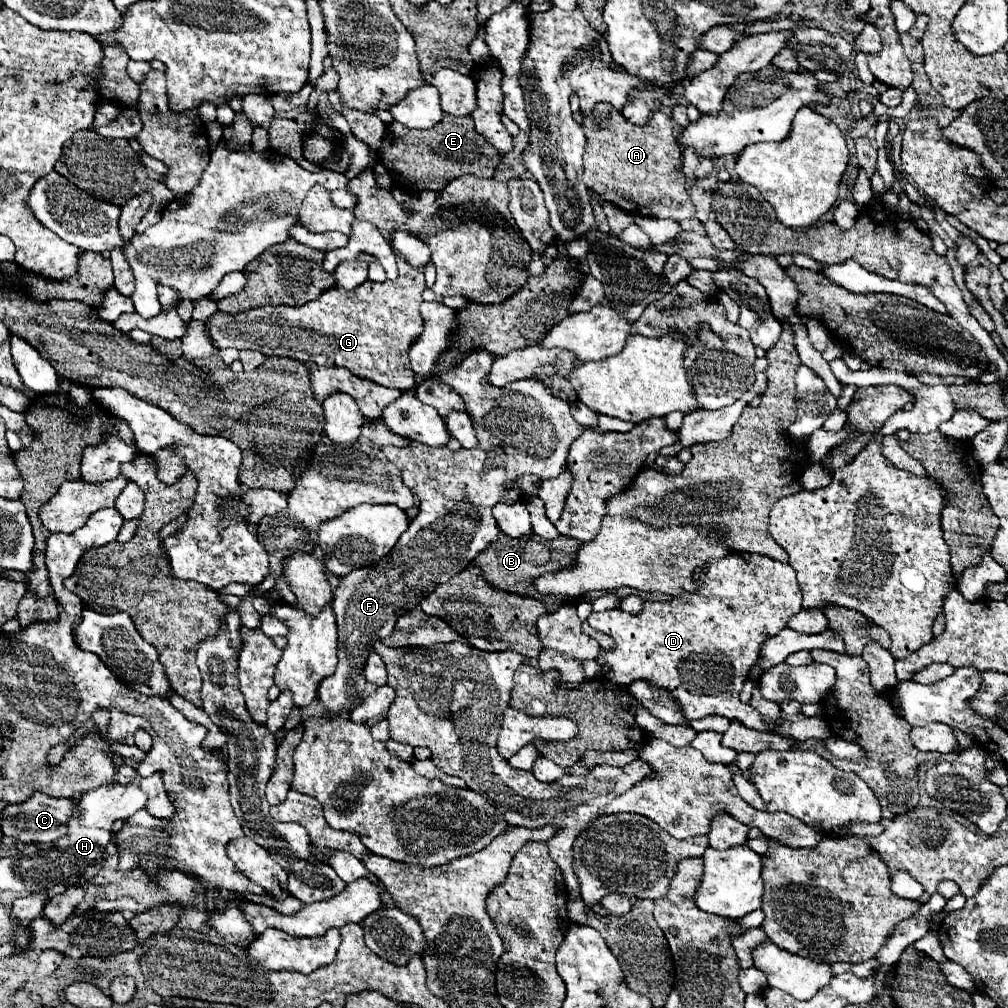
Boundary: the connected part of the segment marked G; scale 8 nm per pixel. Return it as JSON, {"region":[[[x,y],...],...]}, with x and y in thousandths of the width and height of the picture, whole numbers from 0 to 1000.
{"region":[[[395,257],[395,271],[391,279],[363,279],[349,289],[333,283],[300,305],[264,303],[232,313],[214,309],[202,320],[204,330],[216,346],[252,346],[262,352],[282,352],[319,364],[343,364],[379,384],[405,388],[411,384],[405,344],[419,330],[415,305],[423,279],[419,269],[411,269],[399,257]]]}

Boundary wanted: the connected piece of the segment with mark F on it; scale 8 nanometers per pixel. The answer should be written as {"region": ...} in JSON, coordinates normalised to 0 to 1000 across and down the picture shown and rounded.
{"region":[[[468,348],[452,366],[437,372],[440,380],[448,382],[454,388],[464,404],[464,412],[468,414],[470,426],[474,430],[472,445],[456,445],[452,449],[446,449],[444,443],[425,443],[415,438],[407,438],[407,443],[401,445],[379,443],[385,457],[389,457],[397,465],[401,481],[417,493],[417,509],[407,517],[407,523],[395,535],[393,545],[381,551],[381,555],[377,555],[373,561],[353,564],[347,570],[339,572],[331,586],[333,600],[329,594],[329,604],[335,618],[335,662],[333,668],[329,672],[323,672],[315,684],[315,693],[323,703],[321,711],[325,713],[335,711],[339,705],[347,707],[349,701],[359,697],[353,693],[359,693],[359,688],[363,684],[359,664],[369,646],[369,638],[373,634],[379,634],[381,630],[389,630],[395,612],[409,606],[421,592],[425,592],[429,588],[429,582],[442,578],[452,568],[466,563],[474,549],[494,535],[496,525],[494,519],[490,519],[488,503],[492,499],[508,501],[518,497],[518,487],[512,481],[512,475],[516,471],[534,471],[540,477],[556,471],[556,467],[562,463],[562,451],[567,438],[573,436],[579,428],[579,424],[569,418],[565,400],[550,394],[538,376],[518,376],[506,380],[504,384],[490,384],[488,380],[484,380],[482,372],[486,368],[486,356],[488,354],[480,348]]]}

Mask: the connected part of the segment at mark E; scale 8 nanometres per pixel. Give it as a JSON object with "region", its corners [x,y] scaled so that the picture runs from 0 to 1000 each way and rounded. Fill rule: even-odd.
{"region":[[[440,112],[438,122],[421,130],[421,140],[415,144],[405,142],[401,136],[387,138],[383,136],[377,154],[383,158],[387,156],[385,164],[381,164],[391,180],[391,186],[413,193],[413,189],[429,188],[437,189],[442,186],[444,180],[458,176],[458,174],[472,174],[472,176],[488,176],[498,154],[470,128],[470,120],[466,116],[448,116]]]}

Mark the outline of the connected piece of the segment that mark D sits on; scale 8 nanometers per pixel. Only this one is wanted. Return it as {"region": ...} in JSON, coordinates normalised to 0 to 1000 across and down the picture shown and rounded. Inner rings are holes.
{"region":[[[728,549],[702,559],[700,564],[702,566],[692,574],[692,588],[679,588],[663,598],[641,596],[633,610],[607,604],[583,612],[585,622],[609,634],[609,642],[599,648],[597,670],[615,681],[637,674],[645,678],[649,686],[661,684],[671,693],[681,715],[716,709],[732,713],[750,725],[786,729],[790,735],[825,731],[821,717],[812,711],[780,713],[768,723],[766,717],[754,713],[748,701],[732,693],[752,654],[754,640],[776,626],[782,614],[794,606],[796,590],[786,563],[750,549]]]}

